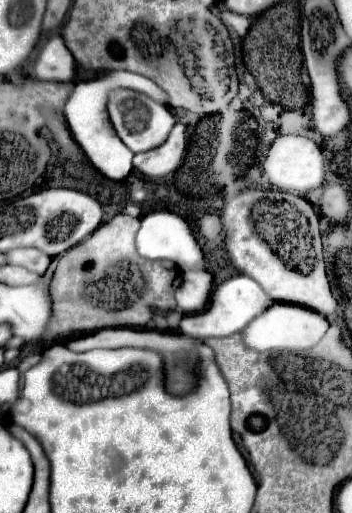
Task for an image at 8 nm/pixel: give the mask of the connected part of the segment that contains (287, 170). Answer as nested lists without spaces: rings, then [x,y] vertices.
[[[280,135],[268,151],[264,169],[272,187],[276,187],[278,191],[300,195],[300,197],[306,197],[312,189],[318,189],[326,177],[322,149],[312,139],[300,137],[300,135]]]

